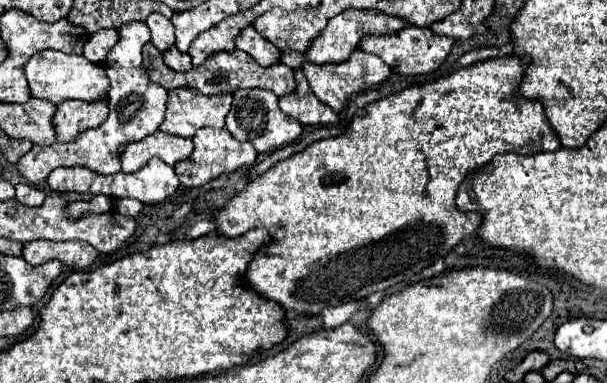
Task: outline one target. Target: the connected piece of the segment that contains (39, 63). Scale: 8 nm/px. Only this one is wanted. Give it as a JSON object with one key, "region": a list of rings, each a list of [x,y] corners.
{"region":[[[57,50],[37,52],[25,64],[25,78],[29,82],[31,96],[51,100],[53,104],[61,104],[67,98],[91,102],[109,92],[109,80],[107,80],[107,74],[103,72],[103,66],[89,62],[81,54],[65,54],[65,52],[57,52]]]}

